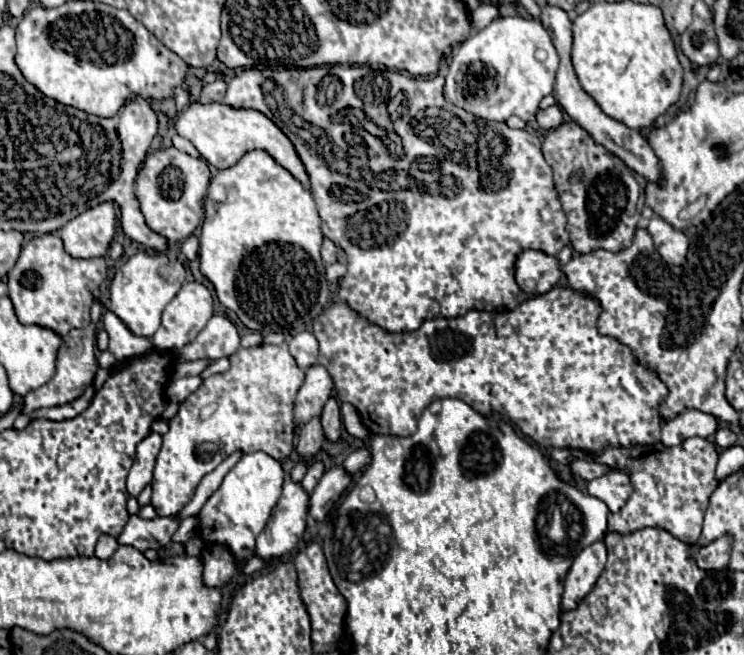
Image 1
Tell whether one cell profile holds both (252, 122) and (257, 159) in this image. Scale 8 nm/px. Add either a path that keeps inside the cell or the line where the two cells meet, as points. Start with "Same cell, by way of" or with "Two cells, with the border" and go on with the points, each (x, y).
Two cells, with the border (219, 170), (235, 165), (240, 160), (240, 157), (244, 156), (246, 151), (263, 149), (274, 157), (282, 167), (285, 167), (294, 175)

